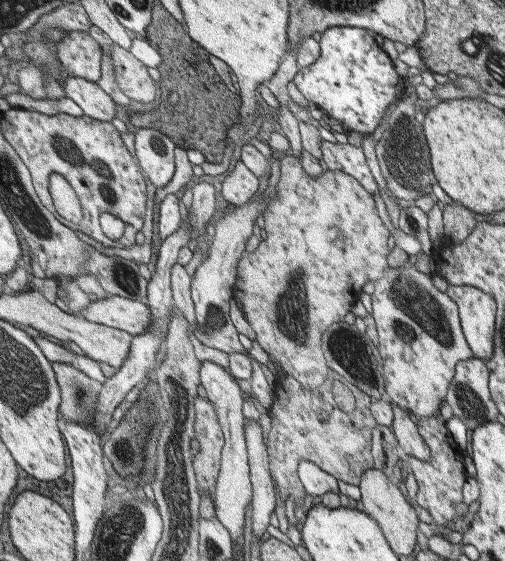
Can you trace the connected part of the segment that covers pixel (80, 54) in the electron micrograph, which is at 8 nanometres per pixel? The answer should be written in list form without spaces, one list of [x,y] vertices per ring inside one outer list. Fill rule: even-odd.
[[[70,31],[56,44],[56,55],[69,76],[98,82],[102,78],[102,46],[87,31]]]

